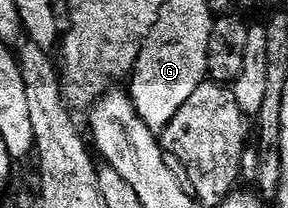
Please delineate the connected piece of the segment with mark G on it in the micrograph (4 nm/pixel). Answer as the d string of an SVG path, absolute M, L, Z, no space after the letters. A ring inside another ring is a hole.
M151 29L142 42L129 79L130 90L128 89L128 97L138 111L141 125L151 132L161 132L170 123L172 116L176 116L176 112L184 108L188 96L196 92L203 77L201 74L204 74L203 67L202 70L198 67L198 61L201 63L205 59L208 41L205 33L173 38L158 29Z

